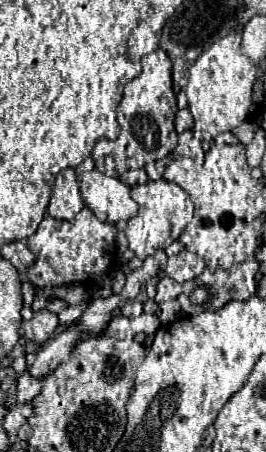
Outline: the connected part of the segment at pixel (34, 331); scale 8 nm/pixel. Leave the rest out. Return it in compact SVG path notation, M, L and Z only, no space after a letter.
M43 309L43 311L35 311L33 317L29 321L23 323L23 329L25 329L25 337L31 339L31 341L37 341L37 343L47 343L55 329L59 327L59 321L57 321L57 315Z

